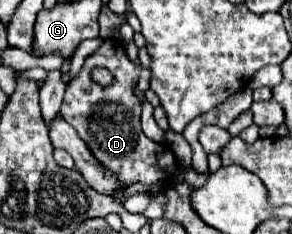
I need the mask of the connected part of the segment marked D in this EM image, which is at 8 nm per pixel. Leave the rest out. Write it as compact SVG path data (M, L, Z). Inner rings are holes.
M112 44L110 50L104 52L100 52L98 48L92 56L86 58L80 74L66 84L60 114L68 124L76 128L76 132L84 138L84 142L90 146L90 150L102 162L102 166L118 174L122 182L142 182L146 186L156 184L158 180L170 182L174 168L178 166L176 156L164 144L156 144L150 138L146 138L140 128L142 108L136 96L132 94L132 88L138 82L138 74L142 68L128 60L128 56L120 48L114 50L116 46L118 44ZM94 66L108 68L114 74L114 84L102 88L96 82L92 82L90 70Z

